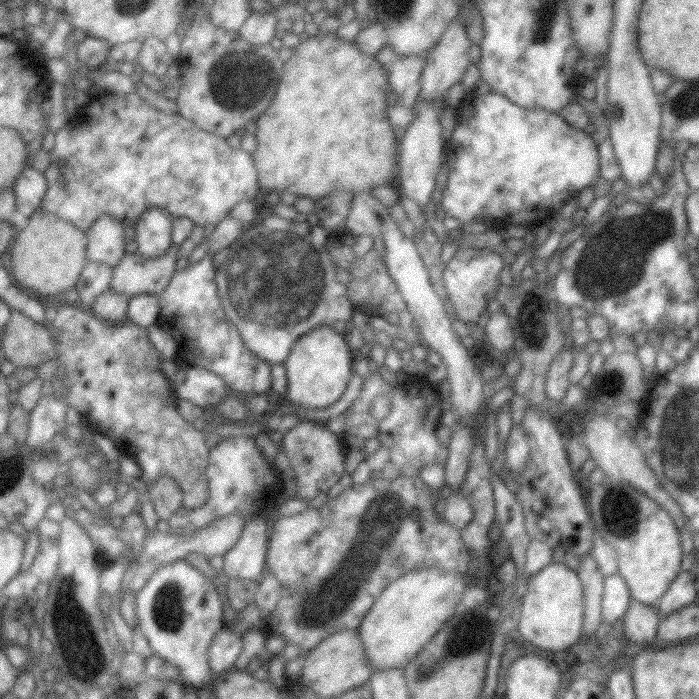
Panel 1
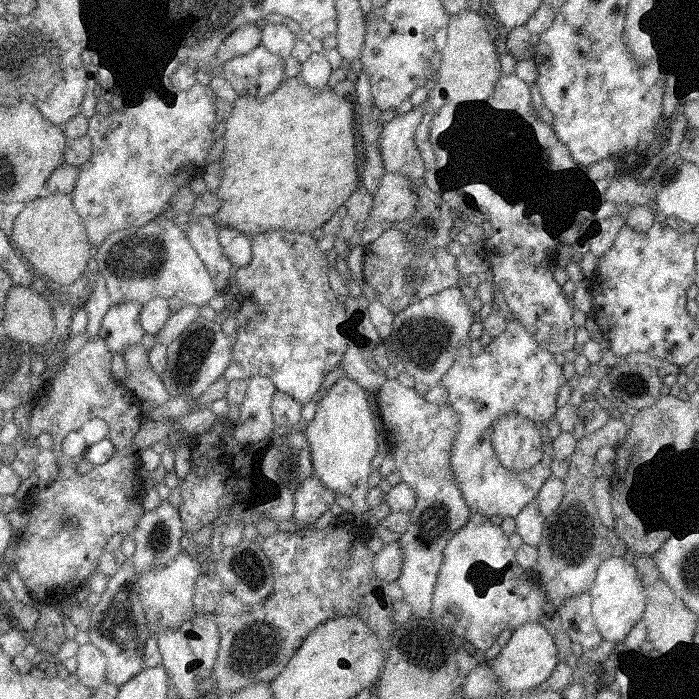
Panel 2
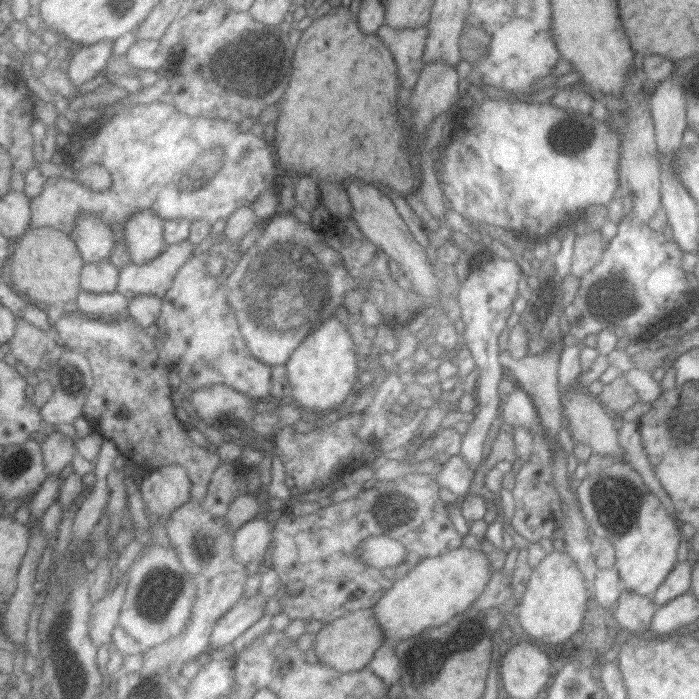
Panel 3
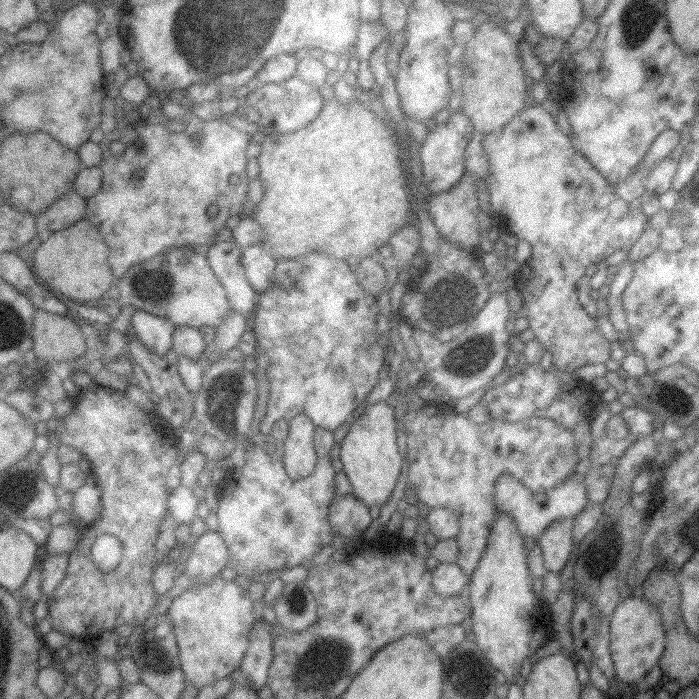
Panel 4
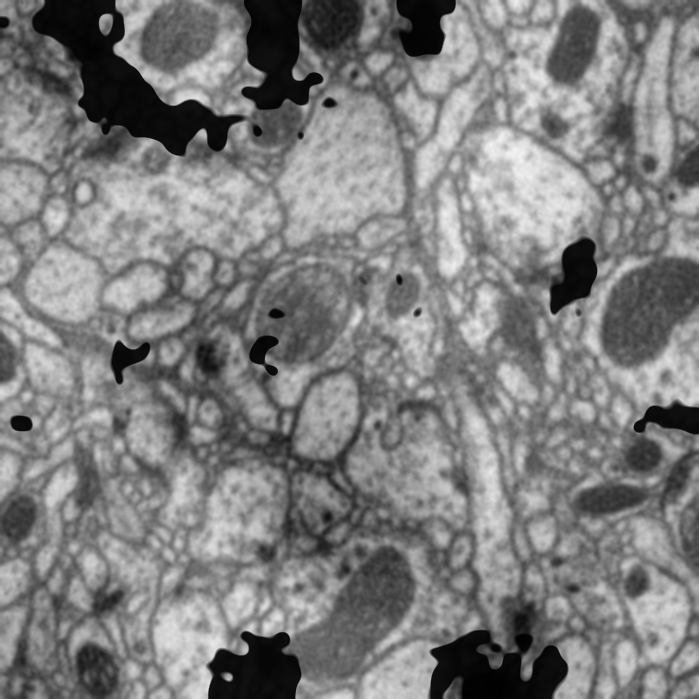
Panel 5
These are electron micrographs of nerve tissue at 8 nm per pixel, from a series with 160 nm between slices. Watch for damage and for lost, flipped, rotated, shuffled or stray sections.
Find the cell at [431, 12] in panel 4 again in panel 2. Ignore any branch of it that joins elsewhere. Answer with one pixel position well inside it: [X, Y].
[399, 43]

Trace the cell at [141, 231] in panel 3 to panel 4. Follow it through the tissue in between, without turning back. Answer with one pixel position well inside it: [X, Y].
[226, 258]

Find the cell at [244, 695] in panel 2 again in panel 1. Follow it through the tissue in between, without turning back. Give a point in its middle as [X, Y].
[337, 666]

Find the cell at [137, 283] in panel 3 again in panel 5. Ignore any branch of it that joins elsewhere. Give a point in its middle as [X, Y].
[174, 315]

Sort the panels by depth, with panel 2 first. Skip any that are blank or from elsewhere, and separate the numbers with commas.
2, 4, 5, 1, 3

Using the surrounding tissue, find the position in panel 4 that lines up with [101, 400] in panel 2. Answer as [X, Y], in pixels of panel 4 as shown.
[137, 426]

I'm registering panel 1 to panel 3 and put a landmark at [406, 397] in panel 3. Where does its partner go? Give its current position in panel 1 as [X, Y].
[390, 383]

